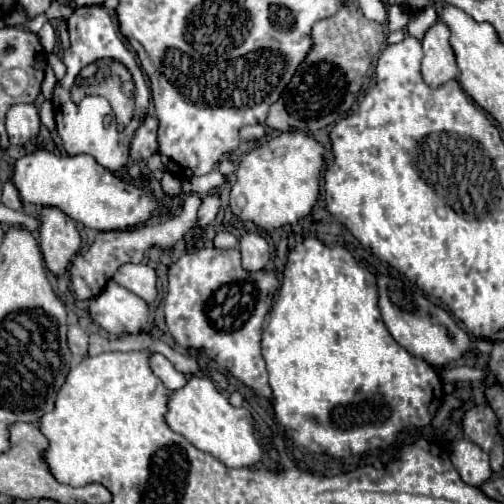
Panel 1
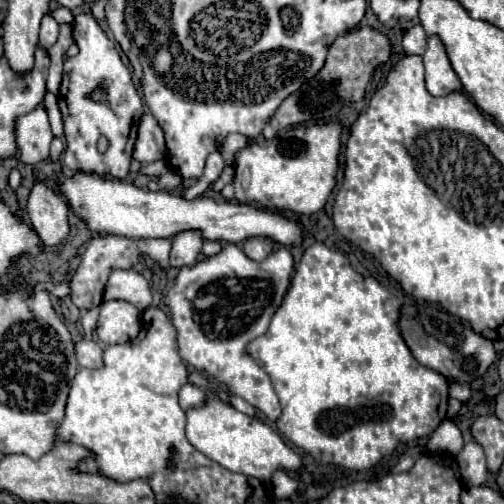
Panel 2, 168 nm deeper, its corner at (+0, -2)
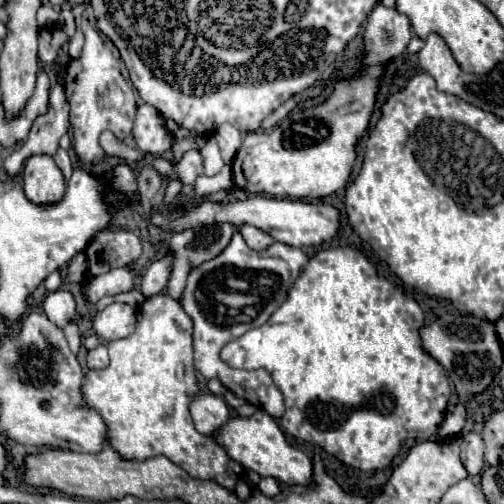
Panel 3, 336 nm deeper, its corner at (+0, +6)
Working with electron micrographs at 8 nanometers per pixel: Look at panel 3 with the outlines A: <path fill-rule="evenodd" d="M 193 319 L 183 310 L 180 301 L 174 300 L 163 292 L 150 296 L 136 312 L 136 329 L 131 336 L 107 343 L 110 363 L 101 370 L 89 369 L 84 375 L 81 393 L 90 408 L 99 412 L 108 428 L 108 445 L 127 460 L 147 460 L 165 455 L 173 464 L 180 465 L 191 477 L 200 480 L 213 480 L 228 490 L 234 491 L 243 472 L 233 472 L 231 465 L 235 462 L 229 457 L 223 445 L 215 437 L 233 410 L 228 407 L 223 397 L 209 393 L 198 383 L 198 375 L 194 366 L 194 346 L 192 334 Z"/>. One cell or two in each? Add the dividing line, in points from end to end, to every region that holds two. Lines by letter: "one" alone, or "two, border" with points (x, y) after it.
A: two, border (202, 389), (191, 399), (189, 413), (194, 426), (201, 433), (213, 436)

